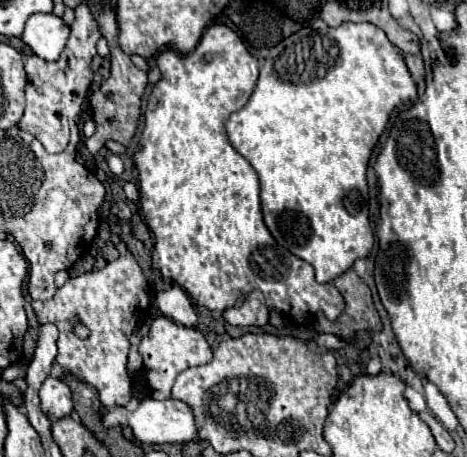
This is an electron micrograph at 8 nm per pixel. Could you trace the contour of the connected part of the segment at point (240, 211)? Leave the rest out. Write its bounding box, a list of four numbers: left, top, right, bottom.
[133,24,345,322]

